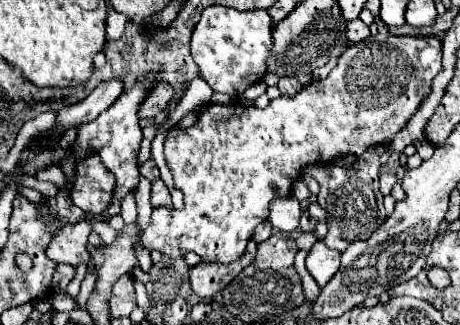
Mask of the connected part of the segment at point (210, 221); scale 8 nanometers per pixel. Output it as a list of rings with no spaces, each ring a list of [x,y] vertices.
[[[383,29],[379,31],[379,35],[375,37],[369,37],[365,41],[359,41],[359,43],[353,43],[349,45],[343,55],[339,57],[339,63],[337,67],[321,81],[311,81],[309,85],[305,85],[295,97],[277,97],[273,101],[269,101],[269,105],[265,109],[257,109],[257,107],[241,107],[241,105],[205,105],[201,109],[201,117],[199,121],[189,127],[187,131],[183,129],[177,129],[173,133],[167,135],[165,139],[165,161],[167,161],[167,167],[171,169],[173,173],[173,181],[175,181],[175,187],[179,191],[183,191],[185,195],[185,207],[181,211],[169,211],[165,207],[157,207],[153,209],[153,215],[151,215],[151,221],[147,225],[147,229],[143,231],[143,237],[141,237],[141,243],[143,247],[147,247],[149,251],[157,249],[169,257],[183,257],[185,253],[189,251],[195,251],[203,257],[203,261],[211,263],[211,261],[219,261],[219,263],[229,263],[229,261],[235,261],[243,255],[245,247],[247,247],[247,241],[251,239],[253,235],[253,229],[267,221],[269,217],[269,205],[273,199],[285,199],[291,195],[291,187],[293,183],[301,177],[301,171],[307,167],[307,165],[313,165],[313,163],[331,163],[337,155],[361,155],[369,145],[373,143],[383,143],[383,141],[391,141],[405,125],[407,121],[415,115],[415,111],[419,109],[419,105],[423,103],[423,99],[431,93],[431,85],[433,85],[433,79],[437,77],[437,73],[443,71],[443,43],[441,43],[441,37],[435,35],[435,37],[393,37],[389,33],[385,33]]]

